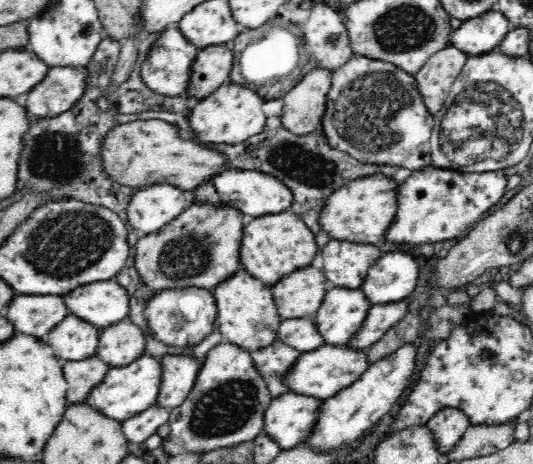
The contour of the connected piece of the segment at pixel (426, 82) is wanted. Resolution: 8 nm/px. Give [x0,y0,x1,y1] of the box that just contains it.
[415,45,469,115]

